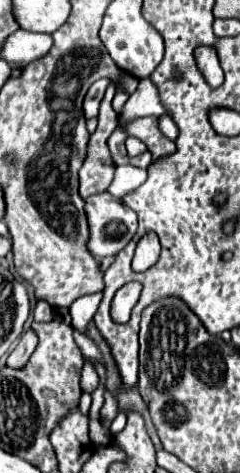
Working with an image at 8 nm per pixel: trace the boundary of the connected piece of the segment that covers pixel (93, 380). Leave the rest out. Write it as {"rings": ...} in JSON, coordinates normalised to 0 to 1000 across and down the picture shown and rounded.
{"rings":[[[354,763],[346,784],[338,784],[338,822],[363,831],[388,831],[404,822],[404,814],[413,814],[413,793],[404,793],[388,767]]]}

